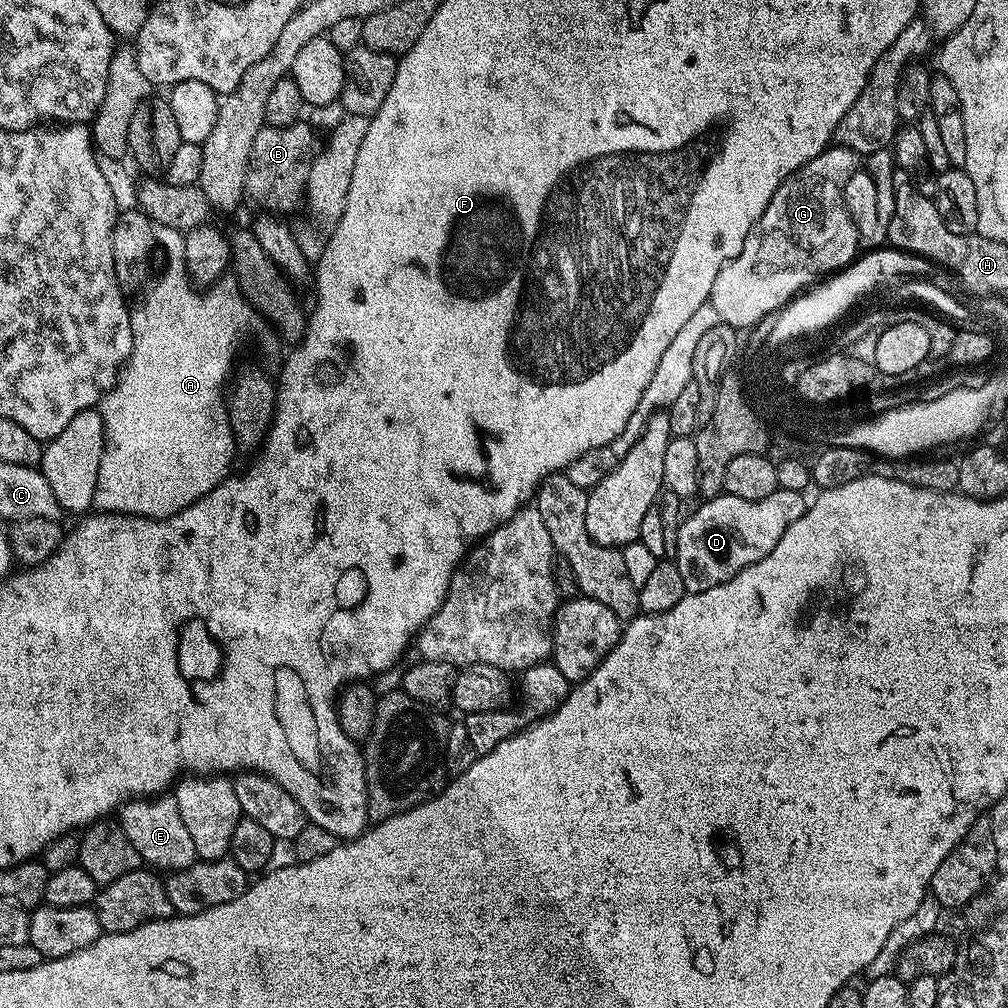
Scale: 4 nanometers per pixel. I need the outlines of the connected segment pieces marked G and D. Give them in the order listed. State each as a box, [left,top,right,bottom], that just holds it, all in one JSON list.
[[710,146,861,330],[674,488,806,592]]

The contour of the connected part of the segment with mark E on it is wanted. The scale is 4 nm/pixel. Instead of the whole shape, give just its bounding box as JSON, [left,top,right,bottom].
[118,794,198,872]

